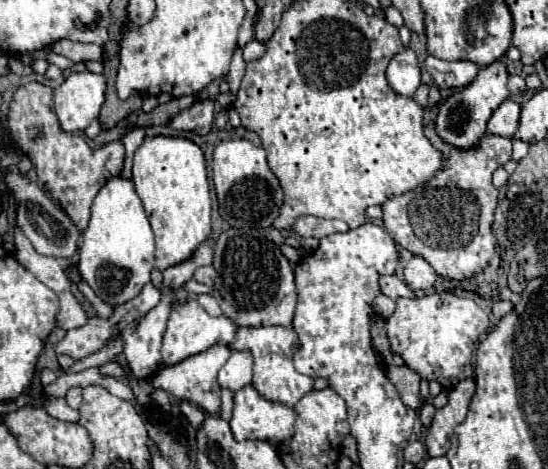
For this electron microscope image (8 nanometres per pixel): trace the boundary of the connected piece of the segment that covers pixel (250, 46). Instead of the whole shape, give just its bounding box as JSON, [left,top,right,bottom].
[244,40,264,62]

